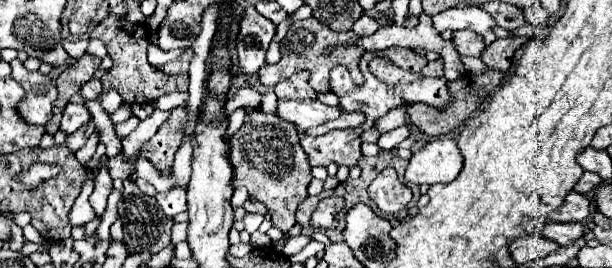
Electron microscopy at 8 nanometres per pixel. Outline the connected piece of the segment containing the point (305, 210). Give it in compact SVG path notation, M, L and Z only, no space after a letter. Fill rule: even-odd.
M321 192L317 198L307 198L307 200L299 206L299 210L297 210L297 222L303 226L303 230L317 230L317 228L307 226L307 224L309 224L309 218L311 218L311 214L313 214L313 210L315 210L315 206L317 206L317 202L319 202L321 198L325 198L325 192Z

